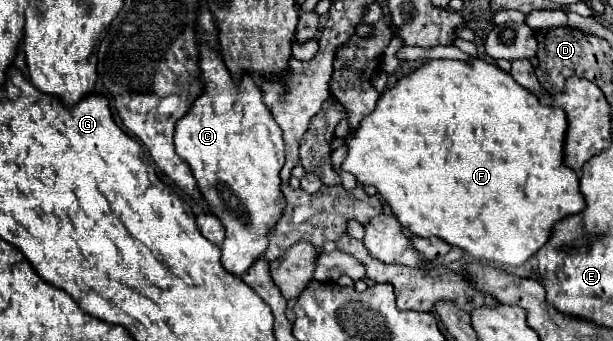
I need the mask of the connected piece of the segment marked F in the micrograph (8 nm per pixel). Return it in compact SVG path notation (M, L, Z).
M470 58L470 62L428 60L418 70L414 70L408 76L404 76L402 80L398 80L398 84L392 90L384 92L376 104L376 110L366 120L362 120L360 130L356 130L352 134L352 138L346 138L348 156L342 164L342 170L352 172L358 178L358 182L364 186L368 186L368 184L376 186L380 196L390 204L398 222L404 228L408 228L412 234L422 236L422 238L438 236L446 244L458 246L466 254L470 254L472 258L478 258L478 260L498 262L498 264L506 264L506 266L520 266L550 240L554 224L558 220L562 220L570 214L578 214L586 206L586 200L578 190L576 172L564 164L566 128L568 128L568 120L566 120L564 110L544 106L532 92L528 92L526 88L520 88L520 84L516 84L508 72L500 70L494 64L488 64L480 58Z

